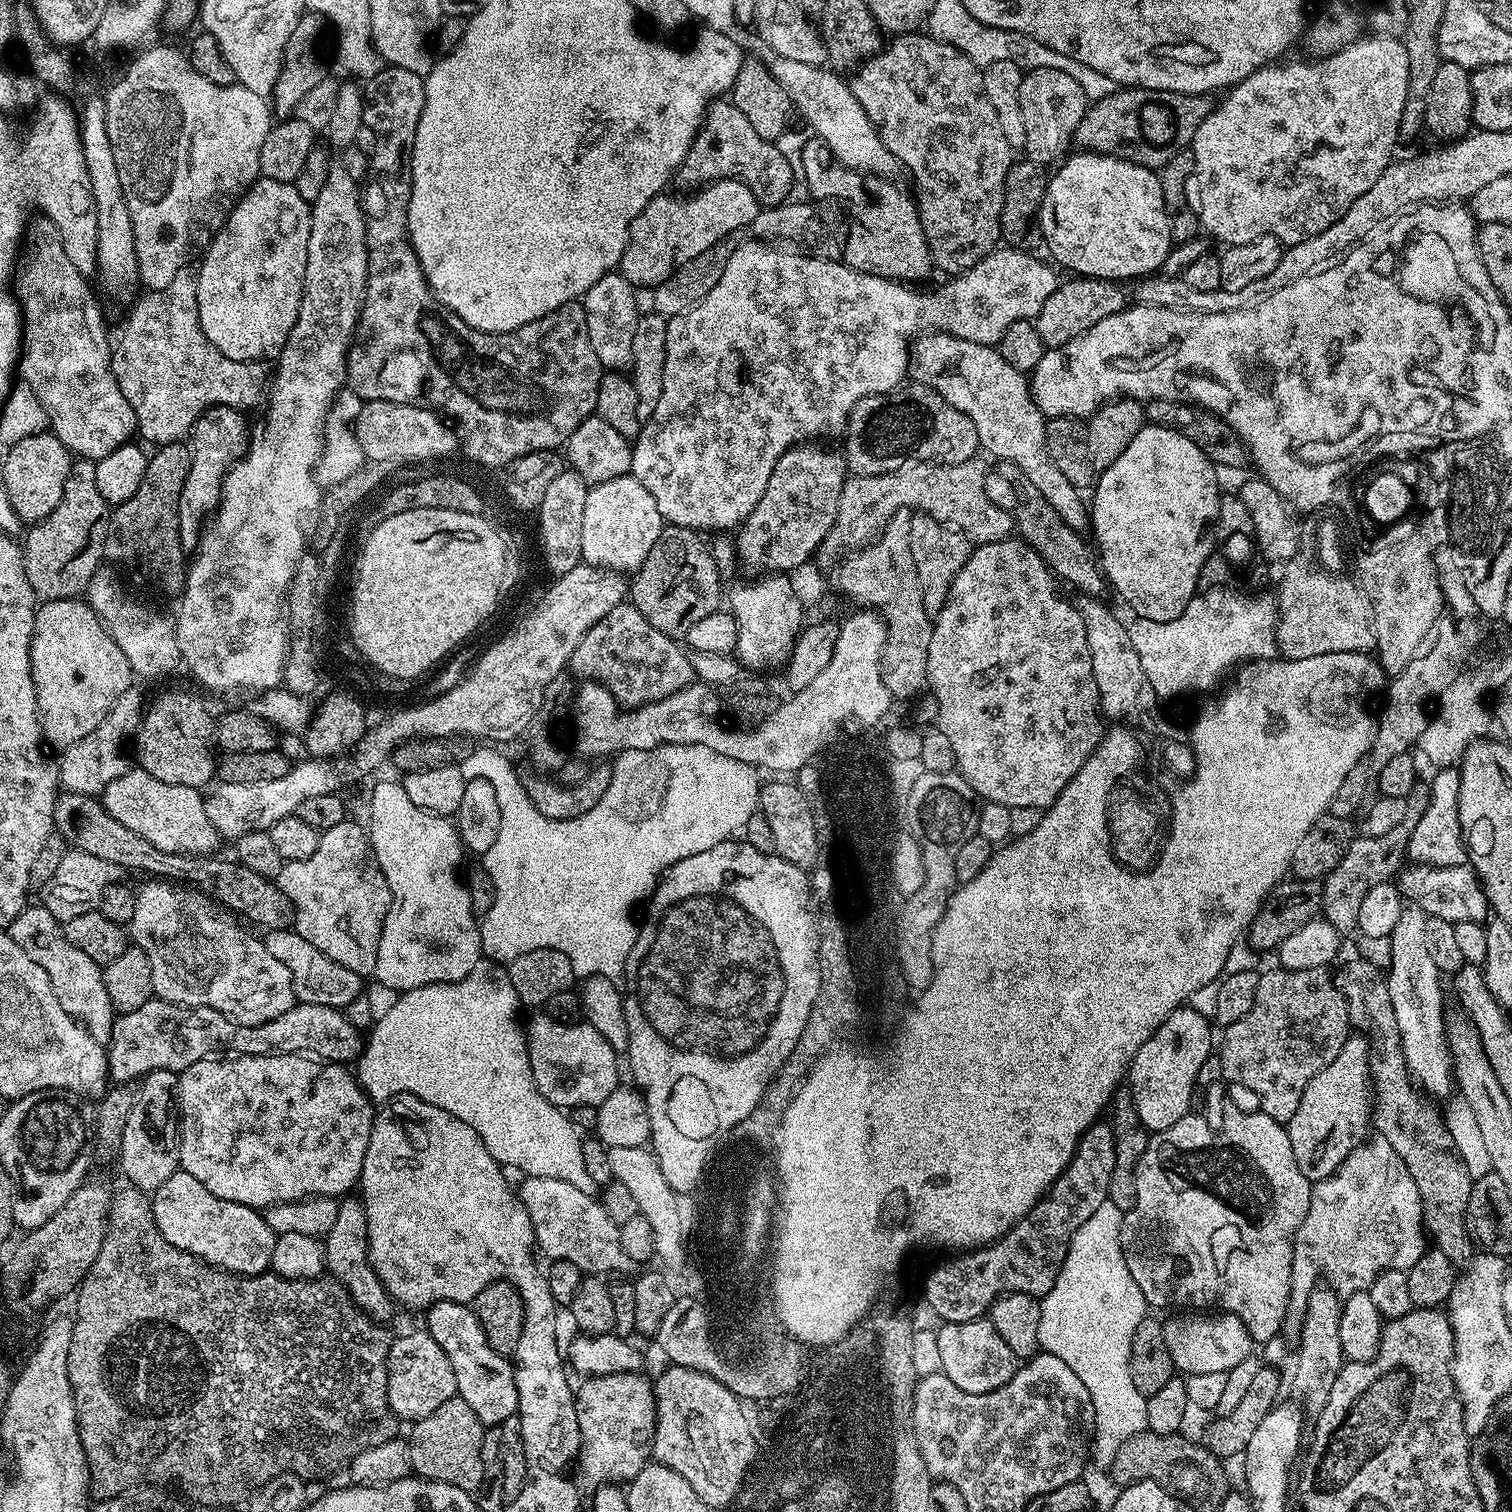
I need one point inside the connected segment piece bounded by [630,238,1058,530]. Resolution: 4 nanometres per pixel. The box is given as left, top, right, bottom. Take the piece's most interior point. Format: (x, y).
(783, 348)

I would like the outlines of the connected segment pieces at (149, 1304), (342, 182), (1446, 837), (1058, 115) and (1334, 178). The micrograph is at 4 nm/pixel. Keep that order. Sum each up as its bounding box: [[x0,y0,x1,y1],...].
[[68,1186,398,1508],[174,162,368,694],[1407,767,1468,867],[1018,68,1090,166],[1190,34,1408,246]]

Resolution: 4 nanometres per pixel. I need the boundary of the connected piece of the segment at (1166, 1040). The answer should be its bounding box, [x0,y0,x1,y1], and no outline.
[1126,1006,1214,1133]

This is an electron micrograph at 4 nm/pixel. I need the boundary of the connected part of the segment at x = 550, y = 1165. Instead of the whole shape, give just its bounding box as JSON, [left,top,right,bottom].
[354,744,762,1193]

